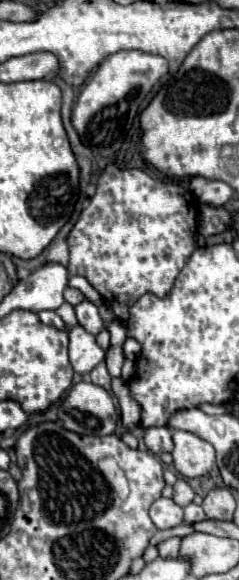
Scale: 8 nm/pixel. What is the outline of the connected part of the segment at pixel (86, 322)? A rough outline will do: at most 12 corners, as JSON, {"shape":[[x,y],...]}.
{"shape":[[88,299],[78,303],[78,323],[92,335],[104,329],[98,307]]}

